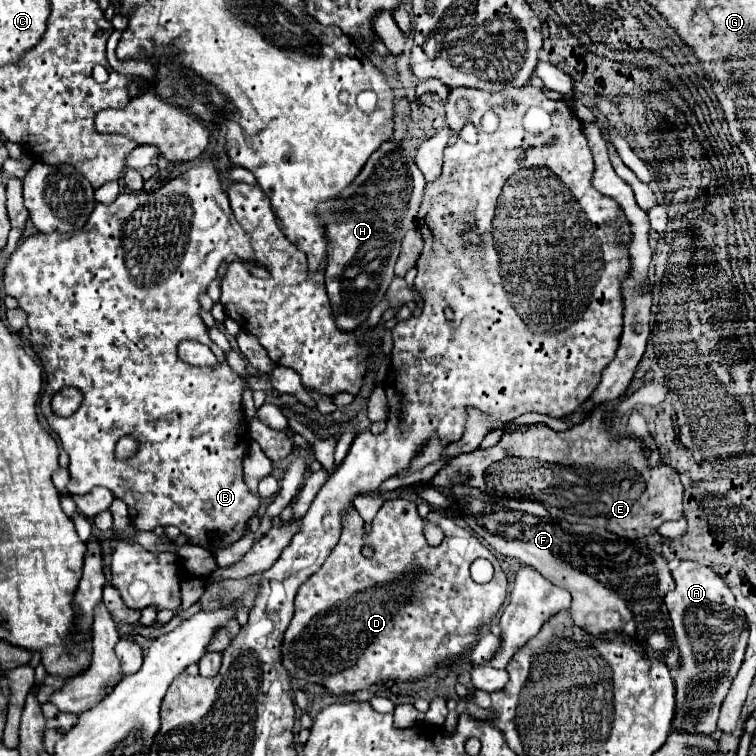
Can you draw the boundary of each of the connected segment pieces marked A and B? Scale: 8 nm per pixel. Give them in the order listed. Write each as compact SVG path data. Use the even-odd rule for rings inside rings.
M680 562L680 566L672 570L672 578L676 590L666 594L666 606L682 656L682 668L674 674L676 712L670 732L678 730L712 736L718 722L718 714L712 714L712 678L716 680L718 694L730 690L730 684L744 660L748 622L744 612L736 606L728 584L718 574L712 574L710 568L698 562Z
M204 160L200 166L186 170L184 174L176 176L174 180L166 182L162 188L158 188L154 192L148 192L148 194L144 194L144 192L124 194L122 192L116 198L116 202L112 202L112 204L96 204L96 208L94 208L88 224L82 230L68 232L68 234L60 234L60 232L42 234L42 232L38 232L34 236L28 236L24 242L18 244L16 252L12 254L12 258L10 258L10 262L6 264L6 270L4 270L4 290L6 290L6 294L12 296L12 298L16 298L18 306L28 314L30 342L32 342L32 348L36 350L38 358L42 360L42 366L44 366L44 372L46 372L46 378L48 378L48 394L52 396L52 394L56 394L64 386L76 386L84 394L82 406L70 418L60 418L60 416L56 416L52 412L52 408L50 408L50 400L52 398L44 398L42 396L42 400L40 400L42 414L46 416L50 428L58 434L58 438L62 442L62 448L70 456L68 492L76 496L76 494L88 494L94 486L106 486L116 498L120 498L120 500L126 502L132 526L136 530L152 532L158 526L176 526L186 536L188 544L198 544L198 546L204 546L204 548L208 548L212 552L216 548L224 548L224 546L234 544L236 540L240 540L242 534L244 534L244 530L246 530L248 520L258 514L258 508L260 508L260 502L262 502L262 498L254 496L248 490L248 486L244 484L244 480L242 480L242 460L244 460L244 454L248 452L248 440L250 440L248 428L246 428L246 416L242 412L242 394L246 390L246 380L240 378L224 362L226 360L224 352L218 346L210 348L216 354L216 358L218 358L218 366L204 366L204 368L190 366L190 364L182 362L178 358L178 354L176 354L176 346L182 340L198 340L202 344L212 346L212 340L208 338L208 332L206 332L206 324L198 316L198 310L200 310L198 296L214 280L214 276L218 272L218 266L220 266L220 264L210 264L210 268L202 268L204 262L206 262L206 258L208 258L208 254L214 252L216 246L220 246L220 244L224 244L224 246L230 244L232 250L230 252L224 250L224 256L228 256L228 254L240 254L240 258L244 258L244 260L254 258L248 234L240 228L238 222L234 222L230 218L228 208L230 208L228 196L222 190L218 172L216 172L212 160ZM126 434L130 434L130 436L136 438L138 452L136 452L134 458L116 460L114 446ZM210 534L222 536L222 544L220 546L212 546L210 544Z

